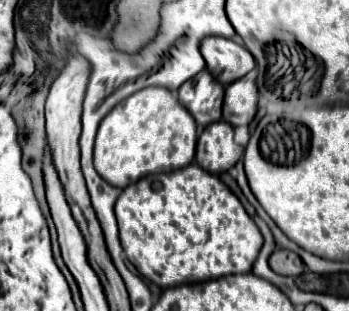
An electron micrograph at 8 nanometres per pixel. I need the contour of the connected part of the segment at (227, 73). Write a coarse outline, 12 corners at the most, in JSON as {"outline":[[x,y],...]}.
{"outline":[[230,38],[200,44],[206,68],[224,86],[246,76],[254,56]]}

